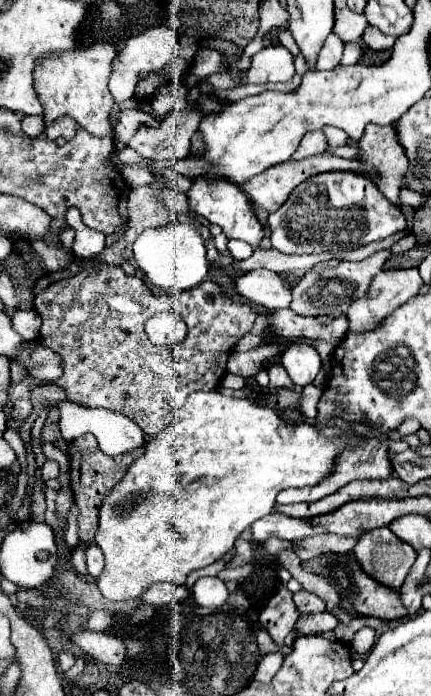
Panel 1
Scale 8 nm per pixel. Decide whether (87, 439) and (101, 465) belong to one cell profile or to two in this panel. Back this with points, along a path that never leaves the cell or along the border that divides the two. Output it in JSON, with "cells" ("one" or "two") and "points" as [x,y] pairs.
{"cells":"one","points":[[86,455]]}

